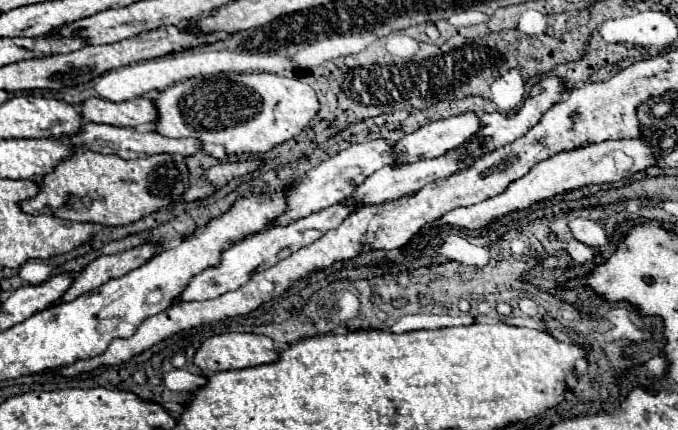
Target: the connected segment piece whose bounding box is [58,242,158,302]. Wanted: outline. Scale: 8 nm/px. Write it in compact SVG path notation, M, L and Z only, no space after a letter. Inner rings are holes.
M146 242L142 246L130 248L130 250L120 252L120 254L96 258L78 274L74 284L66 290L66 294L58 302L70 302L70 300L98 288L100 284L112 280L112 278L120 278L120 276L128 274L130 270L148 262L156 252L158 252L158 246L152 242Z

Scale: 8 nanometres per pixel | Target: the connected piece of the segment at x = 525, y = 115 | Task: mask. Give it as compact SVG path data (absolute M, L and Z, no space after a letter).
M546 74L538 84L532 86L530 96L524 100L522 108L518 108L512 114L504 114L504 112L486 112L482 116L482 128L478 130L478 134L470 140L470 150L474 154L486 154L492 152L500 146L506 146L508 142L514 142L516 138L524 136L532 126L536 126L536 122L540 122L540 118L544 116L544 110L550 110L556 102L560 102L560 98L564 96L564 82L560 82L560 78L556 78L554 74Z

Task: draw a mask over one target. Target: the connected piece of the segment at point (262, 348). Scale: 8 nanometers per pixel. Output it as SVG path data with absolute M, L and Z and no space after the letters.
M226 332L204 340L194 354L194 364L202 372L220 372L270 364L276 358L278 354L270 338L262 334Z

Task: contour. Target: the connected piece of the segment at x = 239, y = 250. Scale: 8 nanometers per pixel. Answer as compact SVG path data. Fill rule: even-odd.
M338 202L336 206L328 206L324 210L318 210L316 214L298 218L296 222L290 222L288 226L272 226L264 232L258 232L258 234L244 238L242 242L230 246L222 254L220 266L208 268L208 270L200 272L198 276L194 276L192 282L188 284L188 288L184 290L184 294L180 296L180 300L210 300L210 298L216 298L224 292L230 292L230 290L244 286L244 282L248 282L248 278L256 270L266 270L266 268L274 266L276 262L288 258L288 254L294 254L296 250L310 246L312 242L322 238L328 230L340 226L340 222L344 222L344 218L348 218L356 208L358 208L356 202Z

